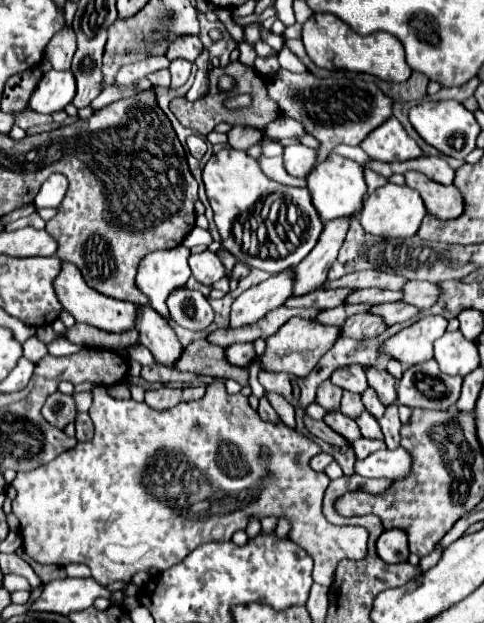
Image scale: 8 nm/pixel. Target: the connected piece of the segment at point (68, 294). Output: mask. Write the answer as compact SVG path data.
M64 263L60 275L54 281L54 289L56 295L62 303L62 307L74 315L74 319L78 323L86 323L92 325L100 331L106 333L124 333L136 327L136 317L138 317L138 305L136 303L128 303L128 301L118 301L118 299L108 299L104 295L100 295L98 291L94 291L92 287L86 285L86 281L82 279L80 271L76 265L72 263Z

